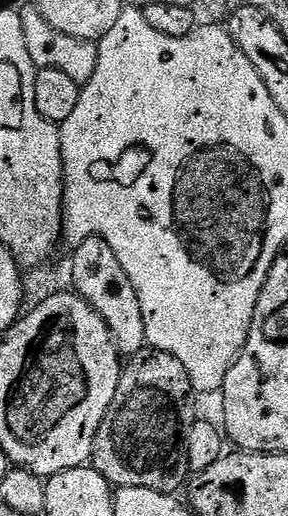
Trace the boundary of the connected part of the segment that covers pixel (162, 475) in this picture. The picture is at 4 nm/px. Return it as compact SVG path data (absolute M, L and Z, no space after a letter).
M143 348L140 352L125 359L120 384L112 404L96 432L92 469L100 472L111 487L127 486L128 488L152 488L161 494L174 494L185 487L188 482L186 465L186 447L184 445L184 421L182 413L186 410L186 401L192 397L188 372L176 356L160 352L153 348Z

